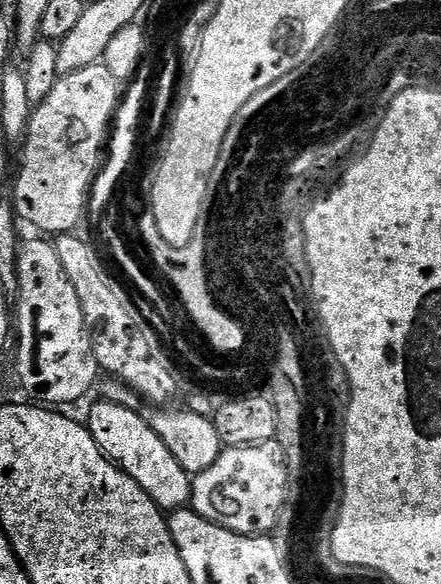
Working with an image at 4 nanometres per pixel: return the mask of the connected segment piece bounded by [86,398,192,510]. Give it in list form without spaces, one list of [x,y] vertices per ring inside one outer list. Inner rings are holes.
[[[100,398],[88,412],[86,427],[105,456],[127,476],[134,478],[161,510],[183,508],[192,499],[192,476],[180,465],[178,458],[170,454],[166,442],[158,438],[151,423],[138,413],[133,408],[115,404],[113,400]]]

